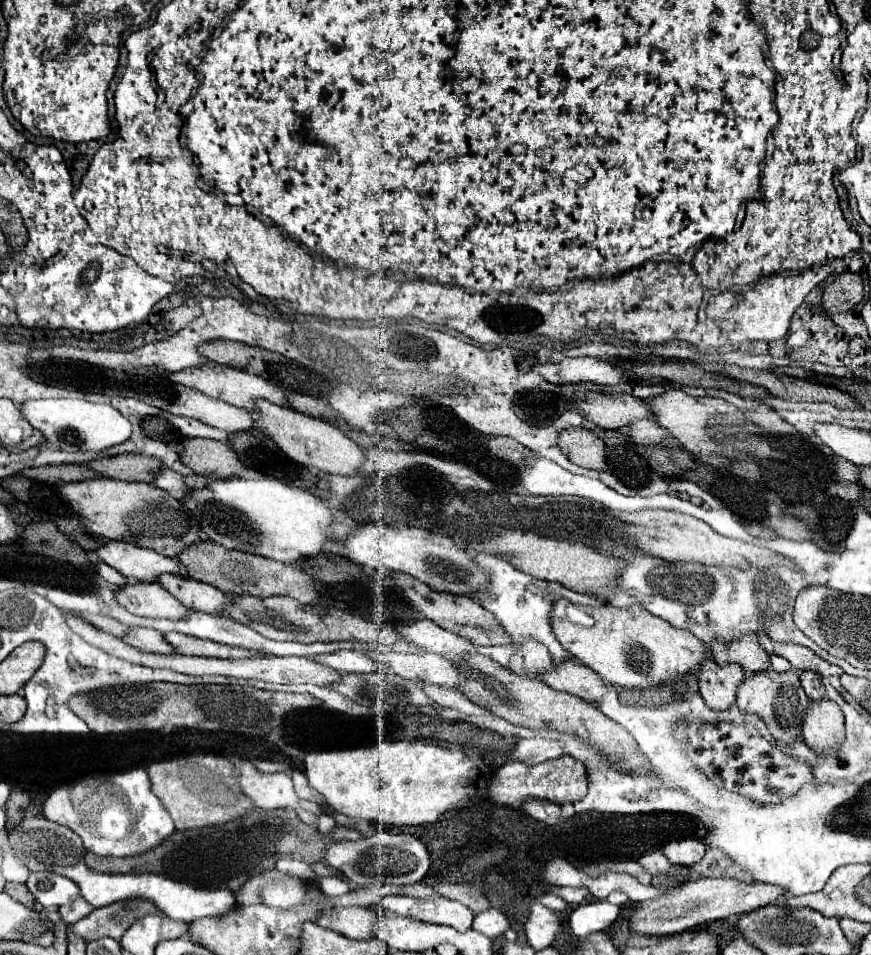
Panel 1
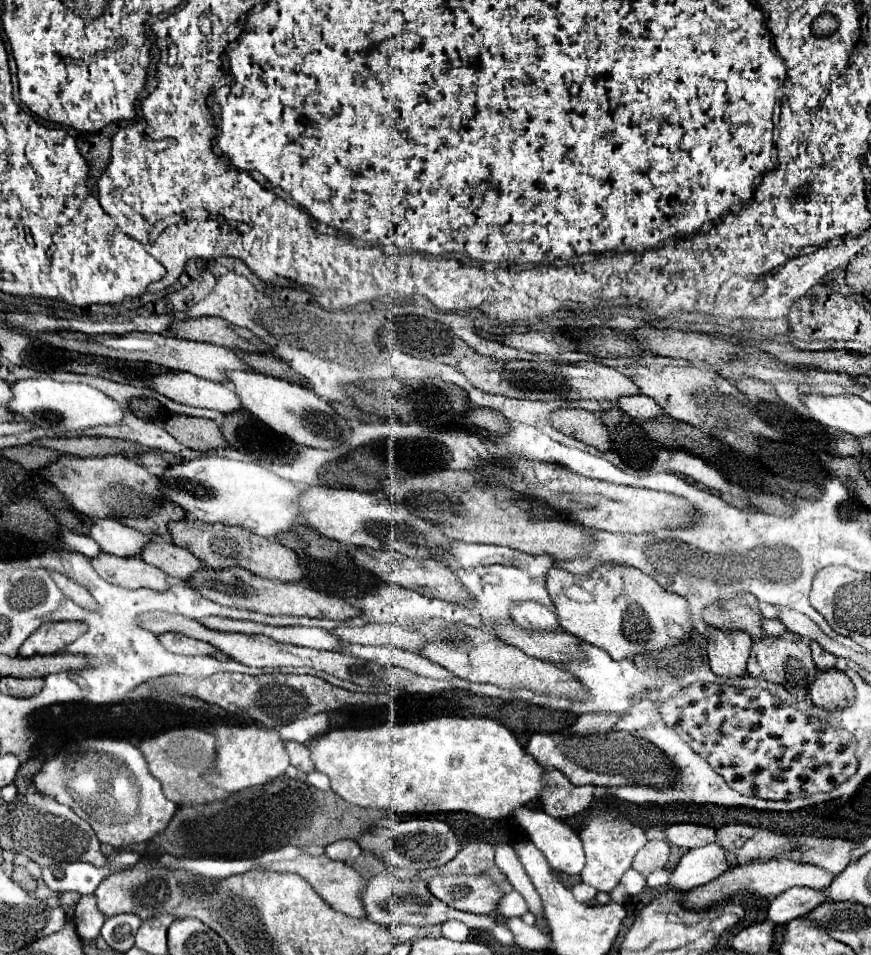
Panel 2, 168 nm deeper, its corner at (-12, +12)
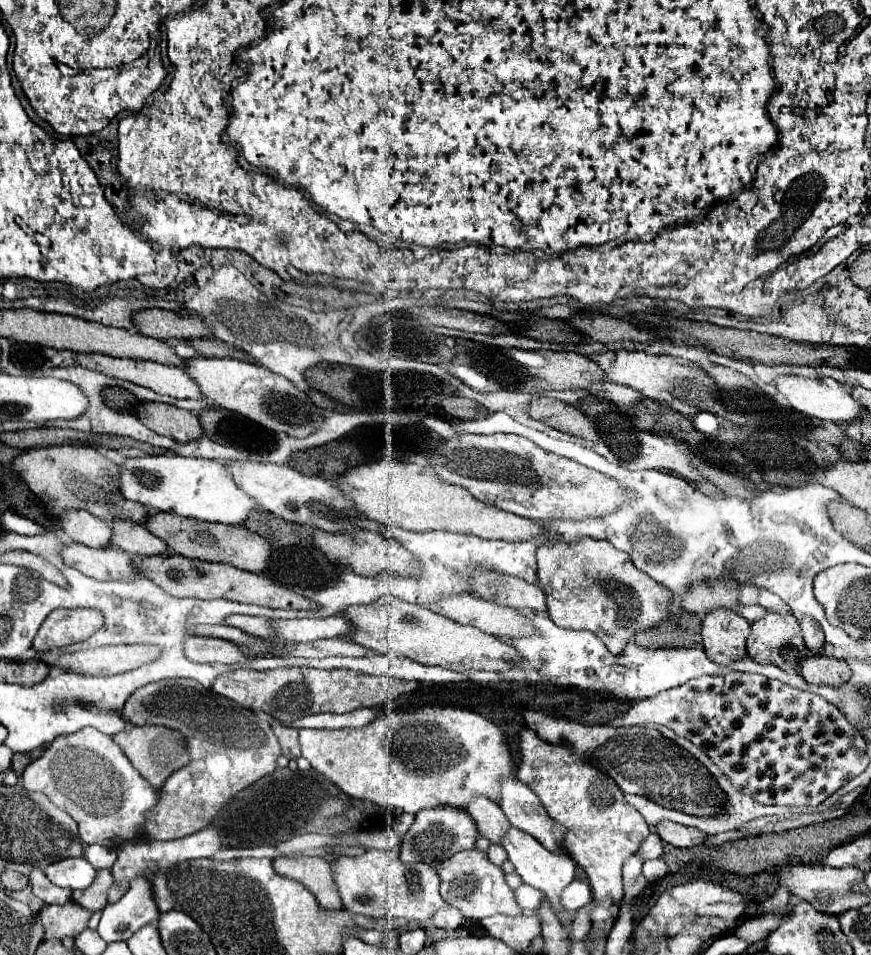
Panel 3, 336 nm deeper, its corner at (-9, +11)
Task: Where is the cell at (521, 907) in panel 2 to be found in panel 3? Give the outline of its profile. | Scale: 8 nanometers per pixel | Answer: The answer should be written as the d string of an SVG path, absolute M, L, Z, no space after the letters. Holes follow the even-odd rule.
M523 883L521 887L515 889L515 897L517 897L517 903L519 903L523 909L537 909L537 907L543 903L543 899L545 899L543 891L533 889L533 887L527 885L527 883Z

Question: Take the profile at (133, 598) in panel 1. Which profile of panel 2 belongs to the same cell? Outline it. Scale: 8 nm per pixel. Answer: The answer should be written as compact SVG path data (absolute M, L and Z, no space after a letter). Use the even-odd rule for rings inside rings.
M104 554L90 560L96 572L122 588L136 590L136 588L150 588L154 592L166 592L170 588L168 576L158 570L156 566L146 564L142 558L116 558L112 554Z

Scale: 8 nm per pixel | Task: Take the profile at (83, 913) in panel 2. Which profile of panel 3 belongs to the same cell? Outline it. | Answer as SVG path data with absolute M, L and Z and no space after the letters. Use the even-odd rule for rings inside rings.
M99 869L97 871L97 881L89 885L89 889L83 891L73 891L73 901L77 901L81 907L89 911L101 911L107 905L107 891L109 885L113 885L113 877L109 869Z

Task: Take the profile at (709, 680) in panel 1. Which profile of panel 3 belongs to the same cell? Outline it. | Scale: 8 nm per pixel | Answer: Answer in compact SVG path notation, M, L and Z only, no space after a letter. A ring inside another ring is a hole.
M713 609L701 623L703 649L709 659L717 663L731 663L745 657L745 641L751 633L751 625L733 609Z

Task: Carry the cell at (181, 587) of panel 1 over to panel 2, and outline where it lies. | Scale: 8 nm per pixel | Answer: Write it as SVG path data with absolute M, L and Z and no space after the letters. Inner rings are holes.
M160 536L152 538L152 542L142 550L142 560L184 582L204 568L204 564L194 554L178 548L176 544L166 544Z

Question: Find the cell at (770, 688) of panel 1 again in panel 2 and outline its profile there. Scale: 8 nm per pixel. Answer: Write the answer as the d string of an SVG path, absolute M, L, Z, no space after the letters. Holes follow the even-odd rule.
M784 634L782 638L758 638L754 640L752 654L748 658L748 674L758 680L770 680L784 686L792 696L808 698L808 688L816 678L816 666L810 656L810 648L796 634Z

